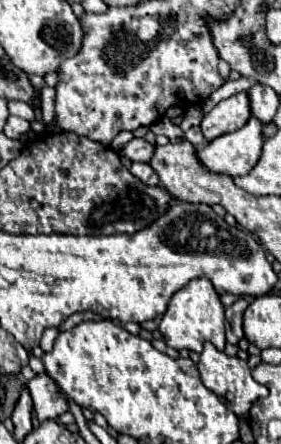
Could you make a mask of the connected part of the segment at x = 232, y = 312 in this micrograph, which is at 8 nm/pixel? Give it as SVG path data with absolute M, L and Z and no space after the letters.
M243 297L235 301L231 307L225 309L225 321L227 321L227 343L237 345L243 339L243 311L247 309L249 301Z

